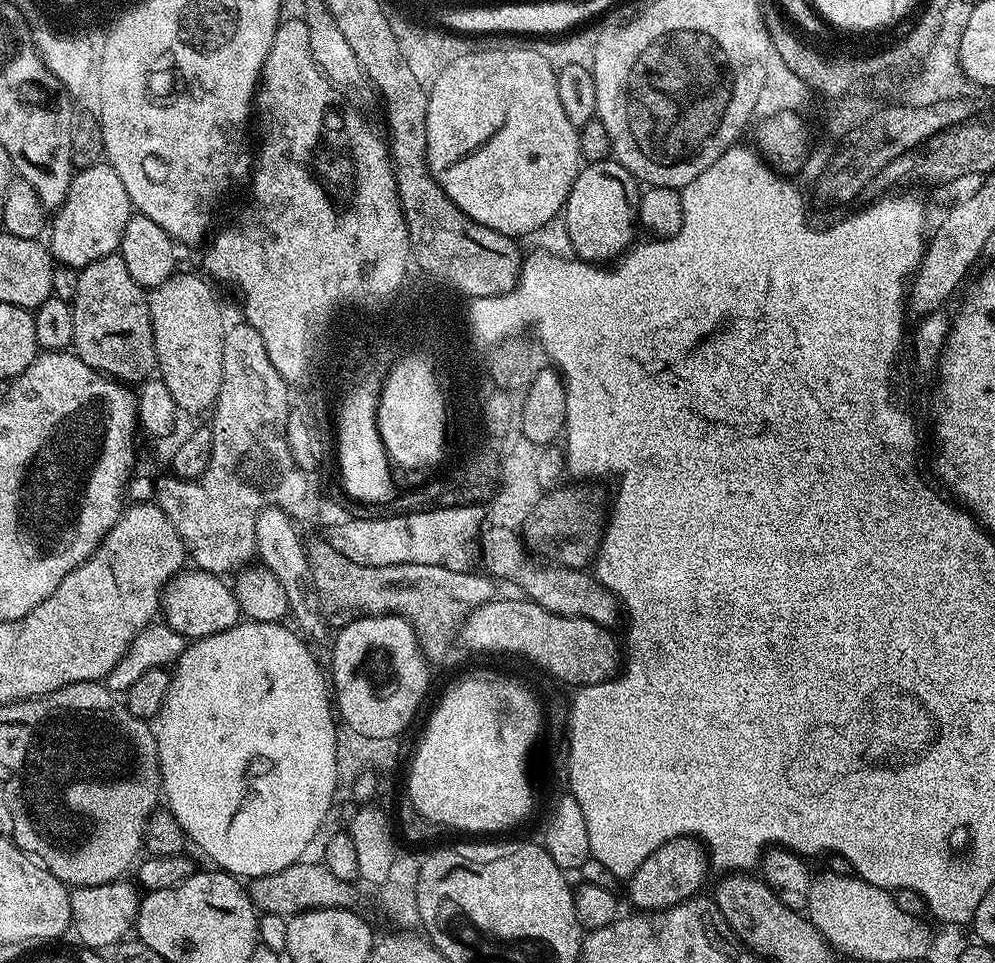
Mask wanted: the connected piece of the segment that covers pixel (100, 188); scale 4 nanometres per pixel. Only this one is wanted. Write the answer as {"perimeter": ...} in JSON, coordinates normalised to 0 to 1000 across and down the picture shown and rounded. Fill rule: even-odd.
{"perimeter":[[[102,168],[89,175],[82,175],[73,182],[70,189],[70,197],[66,201],[66,210],[62,210],[60,216],[55,217],[50,228],[50,245],[52,241],[52,253],[50,261],[52,269],[57,275],[77,280],[90,276],[103,268],[120,263],[123,251],[123,239],[127,239],[127,231],[135,223],[135,217],[131,206],[127,201],[127,193],[123,193],[123,185],[113,175],[113,171]]]}

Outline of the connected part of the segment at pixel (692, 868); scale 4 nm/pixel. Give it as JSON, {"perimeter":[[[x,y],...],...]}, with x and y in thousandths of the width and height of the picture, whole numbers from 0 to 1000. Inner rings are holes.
{"perimeter":[[[683,868],[680,872],[669,874],[630,915],[631,930],[635,934],[636,944],[662,945],[676,943],[686,935],[696,934],[705,925],[708,913],[714,907],[714,894],[709,877],[694,868]]]}

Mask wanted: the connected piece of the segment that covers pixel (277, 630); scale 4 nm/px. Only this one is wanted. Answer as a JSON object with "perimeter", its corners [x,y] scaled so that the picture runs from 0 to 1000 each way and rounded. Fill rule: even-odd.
{"perimeter":[[[246,643],[231,654],[192,666],[175,691],[173,715],[165,726],[161,742],[155,748],[163,807],[163,827],[167,832],[168,842],[173,843],[175,849],[179,849],[179,858],[183,858],[186,869],[192,875],[194,872],[217,896],[214,898],[218,902],[238,912],[270,910],[298,896],[305,890],[302,888],[313,879],[314,871],[321,866],[322,859],[325,858],[326,850],[334,839],[334,830],[338,827],[338,813],[342,814],[344,810],[342,806],[344,785],[339,781],[340,744],[336,738],[336,723],[332,718],[331,703],[327,695],[325,698],[321,687],[314,682],[313,675],[309,673],[311,670],[293,652],[294,657],[285,651],[284,647],[272,648]]]}

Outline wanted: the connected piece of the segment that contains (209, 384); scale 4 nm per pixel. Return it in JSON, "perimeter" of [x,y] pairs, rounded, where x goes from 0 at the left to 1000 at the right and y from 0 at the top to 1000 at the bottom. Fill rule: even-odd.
{"perimeter":[[[178,281],[167,289],[163,297],[152,300],[149,308],[159,390],[165,396],[167,405],[171,405],[182,429],[205,428],[208,424],[210,427],[216,421],[223,401],[225,324],[213,304],[214,296],[201,287]]]}

